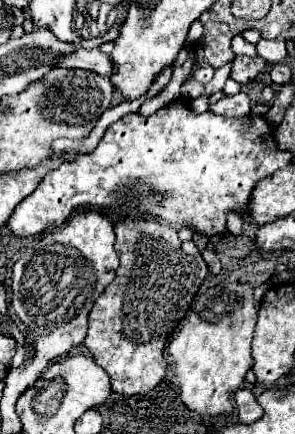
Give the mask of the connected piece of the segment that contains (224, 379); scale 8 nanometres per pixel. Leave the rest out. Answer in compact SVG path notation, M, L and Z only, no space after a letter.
M221 281L215 287L207 287L201 291L187 315L187 323L169 343L169 355L177 367L179 391L183 403L197 413L203 415L221 415L231 413L233 403L231 395L245 383L247 371L253 369L253 355L251 355L251 341L257 325L257 307L255 307L255 289L251 283L237 283L237 281Z

